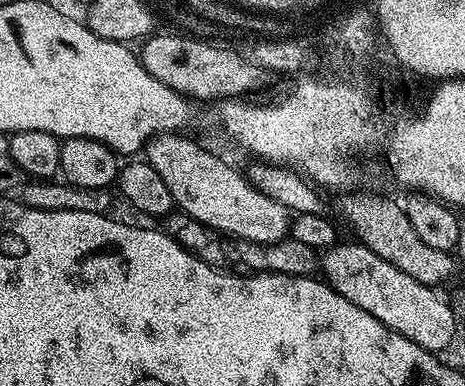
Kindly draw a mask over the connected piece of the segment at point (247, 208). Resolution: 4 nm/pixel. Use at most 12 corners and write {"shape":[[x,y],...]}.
{"shape":[[187,134],[145,159],[175,208],[235,240],[288,239],[292,213]]}

